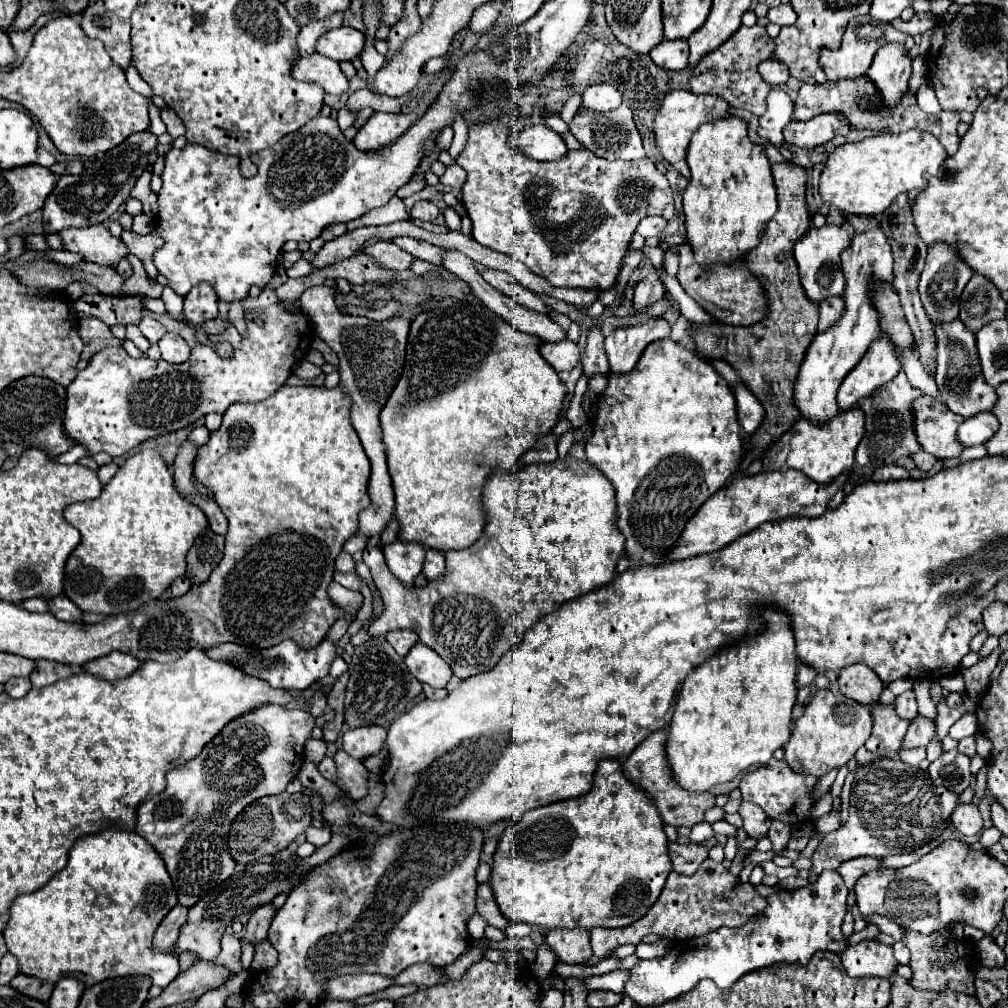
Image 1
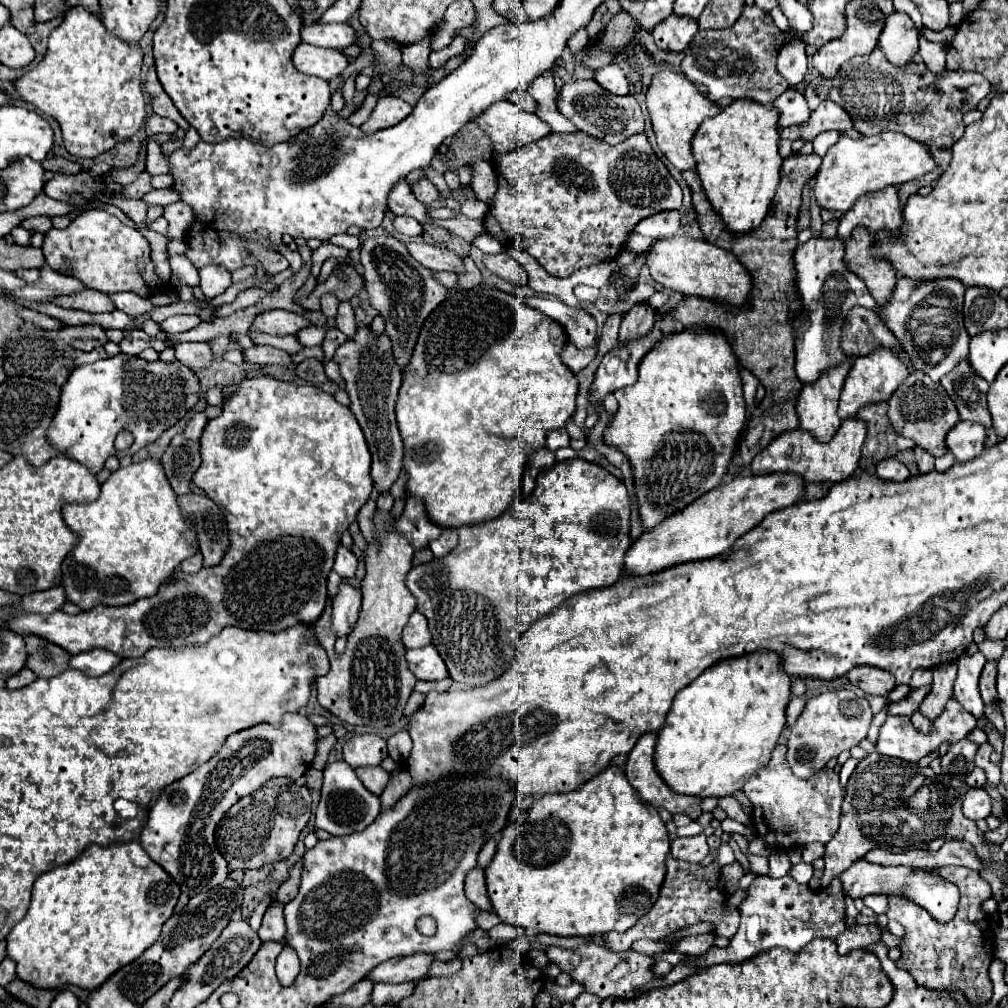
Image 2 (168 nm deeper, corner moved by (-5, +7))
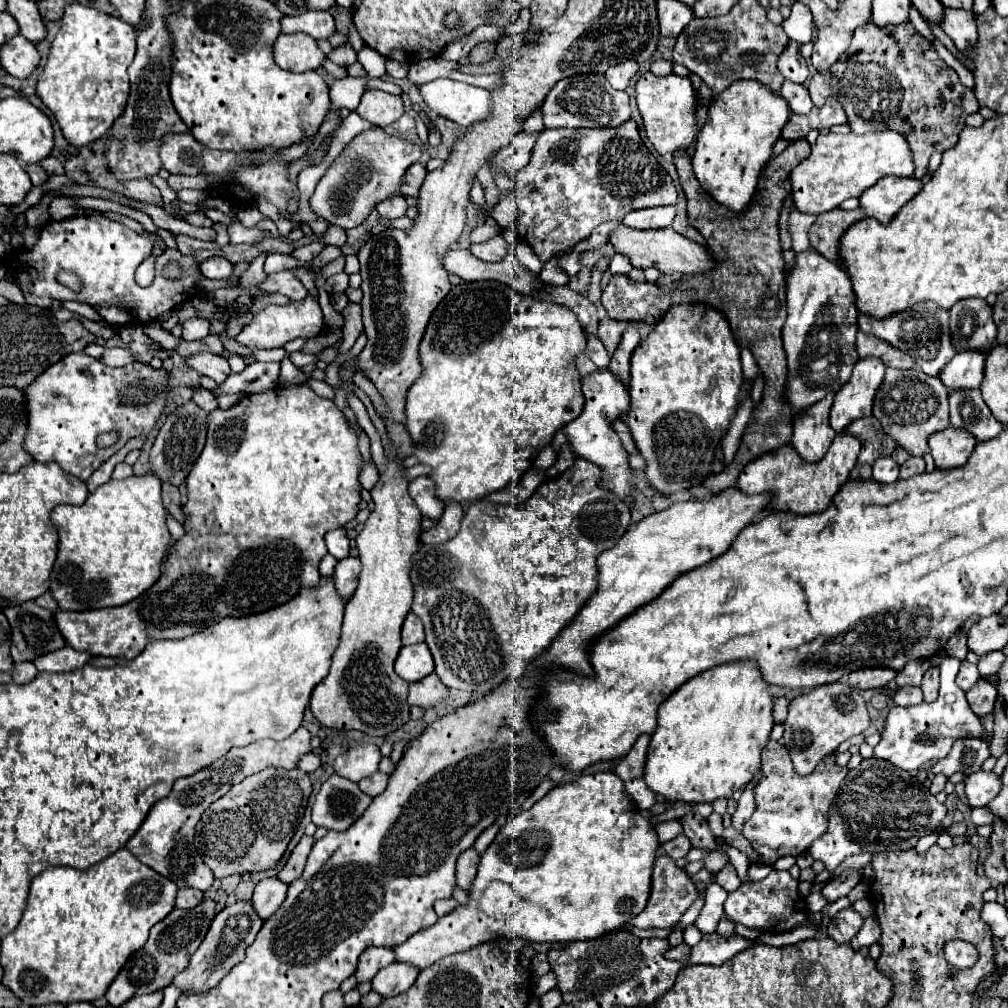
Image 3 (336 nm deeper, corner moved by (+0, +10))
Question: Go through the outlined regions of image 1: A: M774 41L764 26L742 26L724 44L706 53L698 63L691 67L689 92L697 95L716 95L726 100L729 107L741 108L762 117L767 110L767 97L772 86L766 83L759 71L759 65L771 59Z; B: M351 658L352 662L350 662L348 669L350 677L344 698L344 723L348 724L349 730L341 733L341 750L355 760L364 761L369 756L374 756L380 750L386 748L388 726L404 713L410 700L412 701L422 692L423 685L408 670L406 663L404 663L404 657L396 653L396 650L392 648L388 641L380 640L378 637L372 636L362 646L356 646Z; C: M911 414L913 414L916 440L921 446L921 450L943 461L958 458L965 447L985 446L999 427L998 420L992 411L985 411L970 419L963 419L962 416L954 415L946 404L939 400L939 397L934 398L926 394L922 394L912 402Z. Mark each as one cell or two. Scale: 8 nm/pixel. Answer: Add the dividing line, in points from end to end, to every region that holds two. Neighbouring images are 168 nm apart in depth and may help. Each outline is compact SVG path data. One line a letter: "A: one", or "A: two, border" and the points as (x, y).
A: one
B: two, border (386, 728), (379, 725), (365, 725), (349, 729)
C: two, border (964, 419), (957, 427), (956, 432), (957, 440), (964, 447)

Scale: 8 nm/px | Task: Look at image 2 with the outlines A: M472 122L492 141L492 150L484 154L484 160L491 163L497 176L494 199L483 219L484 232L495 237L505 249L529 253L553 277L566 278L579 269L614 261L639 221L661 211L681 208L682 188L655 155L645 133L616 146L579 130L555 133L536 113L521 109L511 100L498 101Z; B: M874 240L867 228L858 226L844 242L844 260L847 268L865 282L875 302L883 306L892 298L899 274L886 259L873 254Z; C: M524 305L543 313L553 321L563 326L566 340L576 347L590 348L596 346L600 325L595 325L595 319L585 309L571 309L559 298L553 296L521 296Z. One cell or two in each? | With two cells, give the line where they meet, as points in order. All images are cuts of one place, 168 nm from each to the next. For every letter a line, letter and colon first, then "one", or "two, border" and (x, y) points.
A: two, border (553, 132), (539, 140), (523, 144), (511, 150), (503, 152), (492, 150)
B: one
C: one

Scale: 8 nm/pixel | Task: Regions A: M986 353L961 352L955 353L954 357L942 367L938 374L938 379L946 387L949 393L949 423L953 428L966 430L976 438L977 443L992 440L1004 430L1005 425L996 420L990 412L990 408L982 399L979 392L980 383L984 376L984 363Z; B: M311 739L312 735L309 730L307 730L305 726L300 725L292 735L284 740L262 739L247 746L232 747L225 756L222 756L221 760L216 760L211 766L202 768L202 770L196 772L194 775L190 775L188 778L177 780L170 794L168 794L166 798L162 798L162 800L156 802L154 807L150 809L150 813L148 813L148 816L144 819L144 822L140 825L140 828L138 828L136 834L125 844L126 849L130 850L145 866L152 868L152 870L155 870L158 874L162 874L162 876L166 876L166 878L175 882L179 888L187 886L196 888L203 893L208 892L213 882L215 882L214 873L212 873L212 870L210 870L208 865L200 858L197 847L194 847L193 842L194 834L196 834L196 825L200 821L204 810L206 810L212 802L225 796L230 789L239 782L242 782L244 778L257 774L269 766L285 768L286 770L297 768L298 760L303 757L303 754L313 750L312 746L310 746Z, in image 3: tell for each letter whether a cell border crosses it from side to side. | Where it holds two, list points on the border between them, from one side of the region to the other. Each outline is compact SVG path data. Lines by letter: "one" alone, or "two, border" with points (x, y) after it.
A: two, border (978, 389), (958, 389), (949, 393)
B: one

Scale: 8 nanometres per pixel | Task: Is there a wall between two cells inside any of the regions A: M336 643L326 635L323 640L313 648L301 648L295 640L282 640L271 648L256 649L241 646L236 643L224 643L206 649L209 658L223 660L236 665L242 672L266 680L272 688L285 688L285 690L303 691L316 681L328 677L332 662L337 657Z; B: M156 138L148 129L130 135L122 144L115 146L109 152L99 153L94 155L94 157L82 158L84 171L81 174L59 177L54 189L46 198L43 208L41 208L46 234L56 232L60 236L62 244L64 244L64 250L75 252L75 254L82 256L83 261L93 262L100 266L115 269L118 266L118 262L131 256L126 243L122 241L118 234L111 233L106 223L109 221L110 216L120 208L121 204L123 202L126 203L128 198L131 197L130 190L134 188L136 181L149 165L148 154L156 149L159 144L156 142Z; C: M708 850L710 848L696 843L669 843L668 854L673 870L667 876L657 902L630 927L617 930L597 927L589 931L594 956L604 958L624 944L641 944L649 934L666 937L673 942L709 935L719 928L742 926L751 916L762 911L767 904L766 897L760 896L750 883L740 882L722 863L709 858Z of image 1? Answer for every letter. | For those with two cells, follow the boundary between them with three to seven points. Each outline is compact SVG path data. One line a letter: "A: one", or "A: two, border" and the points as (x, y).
A: one
B: two, border (106, 222), (93, 223), (85, 227), (66, 227), (57, 233)
C: two, border (708, 858), (697, 867), (692, 875), (684, 875), (673, 870)

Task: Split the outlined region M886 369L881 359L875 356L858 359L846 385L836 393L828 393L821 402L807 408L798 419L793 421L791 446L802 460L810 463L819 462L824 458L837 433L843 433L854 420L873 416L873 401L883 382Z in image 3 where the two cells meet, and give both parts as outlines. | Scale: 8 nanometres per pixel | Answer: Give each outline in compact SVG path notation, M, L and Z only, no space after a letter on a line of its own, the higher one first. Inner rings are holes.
M869 356L855 362L849 382L835 393L829 423L836 433L854 420L873 416L873 401L887 367L880 358Z
M828 393L821 402L807 408L798 419L793 421L791 446L796 450L798 456L801 456L802 460L806 460L806 462L813 463L822 460L837 435L829 423L829 415L834 397L835 393Z

